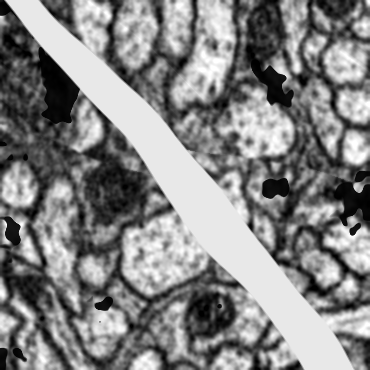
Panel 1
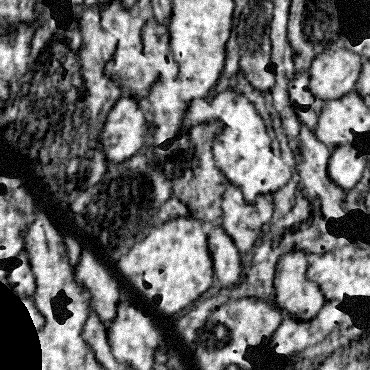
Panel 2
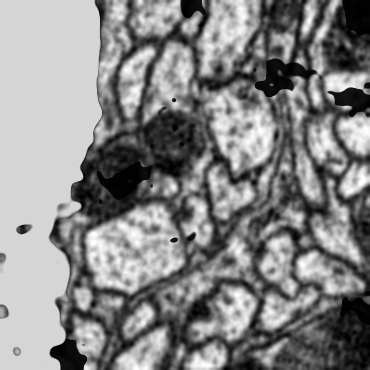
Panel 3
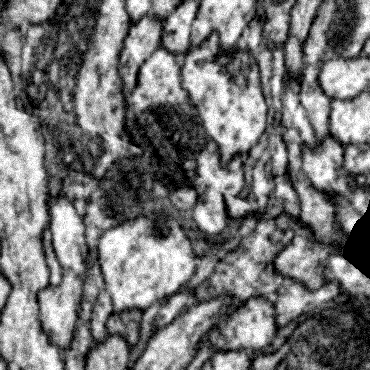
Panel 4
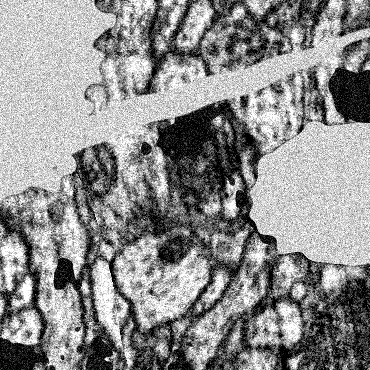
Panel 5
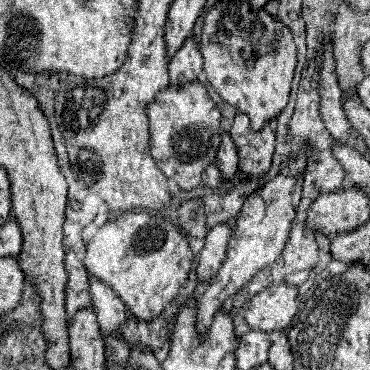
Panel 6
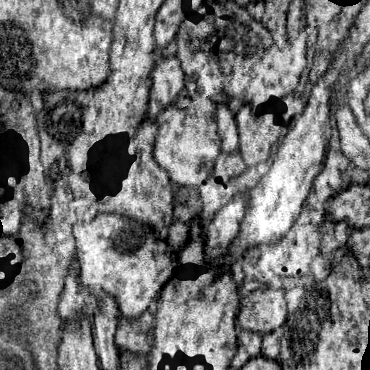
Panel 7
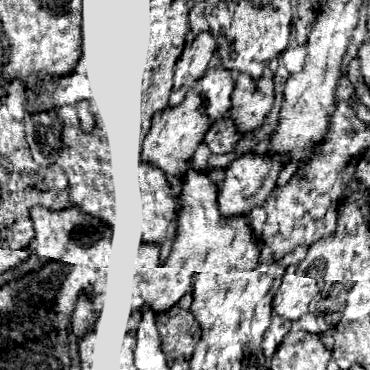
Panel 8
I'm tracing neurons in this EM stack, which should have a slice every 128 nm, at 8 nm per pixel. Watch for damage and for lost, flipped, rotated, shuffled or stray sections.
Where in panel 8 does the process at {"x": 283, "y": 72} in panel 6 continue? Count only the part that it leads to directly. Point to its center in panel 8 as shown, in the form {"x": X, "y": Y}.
{"x": 249, "y": 10}

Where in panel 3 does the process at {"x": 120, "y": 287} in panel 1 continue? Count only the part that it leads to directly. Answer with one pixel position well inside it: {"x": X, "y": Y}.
{"x": 108, "y": 306}

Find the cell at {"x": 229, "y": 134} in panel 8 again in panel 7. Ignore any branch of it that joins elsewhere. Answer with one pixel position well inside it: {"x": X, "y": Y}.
{"x": 227, "y": 166}

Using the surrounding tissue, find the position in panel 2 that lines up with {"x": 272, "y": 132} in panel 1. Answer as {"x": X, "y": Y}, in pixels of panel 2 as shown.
{"x": 270, "y": 176}

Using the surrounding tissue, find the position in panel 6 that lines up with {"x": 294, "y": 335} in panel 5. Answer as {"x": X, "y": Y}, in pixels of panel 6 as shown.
{"x": 284, "y": 316}

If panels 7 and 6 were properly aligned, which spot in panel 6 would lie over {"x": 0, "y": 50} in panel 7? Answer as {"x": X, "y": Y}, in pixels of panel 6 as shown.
{"x": 21, "y": 54}

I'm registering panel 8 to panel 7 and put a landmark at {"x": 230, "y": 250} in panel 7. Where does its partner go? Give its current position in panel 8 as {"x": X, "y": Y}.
{"x": 236, "y": 229}

